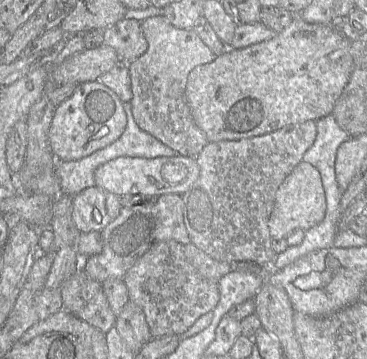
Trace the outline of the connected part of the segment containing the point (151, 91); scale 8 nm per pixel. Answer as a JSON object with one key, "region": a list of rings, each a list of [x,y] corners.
{"region":[[[164,16],[141,22],[148,43],[147,51],[128,63],[132,98],[132,114],[139,128],[172,148],[177,154],[196,157],[207,145],[206,134],[195,123],[186,100],[189,73],[197,66],[215,60],[216,55],[193,29],[174,27]]]}

